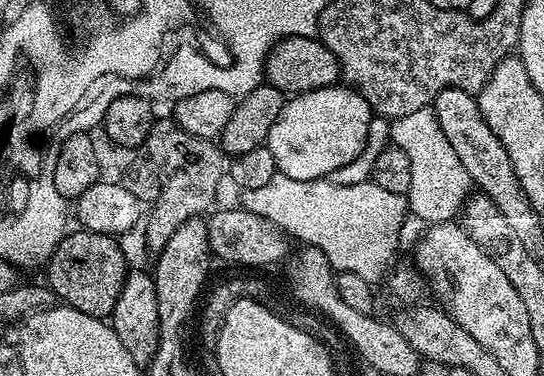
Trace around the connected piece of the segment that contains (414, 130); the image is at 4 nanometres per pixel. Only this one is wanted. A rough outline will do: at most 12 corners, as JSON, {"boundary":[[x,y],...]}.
{"boundary":[[433,109],[393,119],[409,213],[453,219],[472,183]]}

